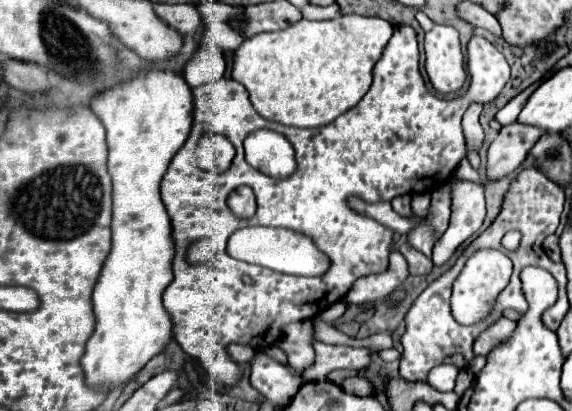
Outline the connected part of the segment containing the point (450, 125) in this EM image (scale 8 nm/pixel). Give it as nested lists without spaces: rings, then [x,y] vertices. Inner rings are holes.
[[[400,24],[394,28],[394,34],[390,42],[386,44],[380,60],[376,62],[372,70],[372,84],[366,96],[348,112],[338,116],[334,124],[326,124],[322,128],[312,128],[312,130],[302,130],[302,128],[290,128],[282,126],[278,122],[264,120],[258,116],[252,108],[252,104],[246,98],[246,90],[242,84],[230,80],[230,78],[220,78],[212,84],[202,84],[198,88],[192,88],[194,94],[194,126],[190,132],[190,138],[186,144],[178,150],[178,154],[172,158],[168,172],[164,174],[162,180],[162,196],[164,196],[164,206],[170,214],[172,226],[174,226],[174,240],[176,240],[176,258],[174,258],[174,280],[168,284],[164,290],[163,304],[172,318],[174,324],[174,338],[182,346],[182,350],[194,358],[198,358],[198,364],[209,380],[214,380],[218,384],[236,384],[242,376],[238,370],[236,362],[230,360],[226,354],[226,346],[230,342],[238,344],[250,344],[250,346],[260,346],[266,348],[274,344],[282,332],[282,328],[290,322],[298,320],[308,320],[316,316],[324,308],[324,296],[328,294],[328,304],[336,302],[346,296],[350,290],[352,282],[358,276],[364,274],[376,274],[384,272],[388,268],[388,254],[390,254],[390,242],[392,242],[392,230],[386,226],[378,224],[366,214],[356,212],[350,208],[348,200],[352,196],[362,198],[364,202],[380,202],[380,200],[392,200],[400,194],[408,192],[430,192],[446,184],[448,178],[454,172],[454,166],[466,156],[466,142],[462,134],[462,114],[466,112],[470,102],[480,102],[486,104],[494,100],[504,84],[510,78],[510,66],[504,58],[504,54],[488,42],[484,36],[472,36],[467,44],[467,73],[470,76],[470,86],[462,96],[446,100],[430,94],[424,86],[424,80],[418,70],[418,38],[412,26]],[[256,128],[270,128],[280,134],[284,134],[292,146],[296,148],[296,160],[298,160],[298,170],[286,178],[286,180],[274,180],[258,170],[254,170],[246,160],[242,152],[242,140]],[[206,132],[218,132],[228,136],[228,140],[236,148],[236,156],[230,164],[230,168],[222,174],[210,174],[208,170],[202,170],[196,164],[194,150],[198,146],[198,140]],[[250,184],[254,186],[258,210],[252,218],[240,220],[232,212],[228,212],[228,192],[234,188]],[[244,226],[272,226],[272,228],[290,228],[296,232],[302,232],[310,236],[316,246],[330,256],[332,268],[320,276],[320,278],[300,278],[300,276],[288,276],[288,274],[278,274],[274,270],[262,268],[262,266],[252,266],[240,260],[234,260],[228,256],[228,266],[214,266],[212,262],[206,264],[190,264],[186,260],[188,248],[192,242],[202,240],[202,238],[228,238],[232,232]],[[242,276],[250,276],[254,280],[252,286],[246,286],[242,282]]]

